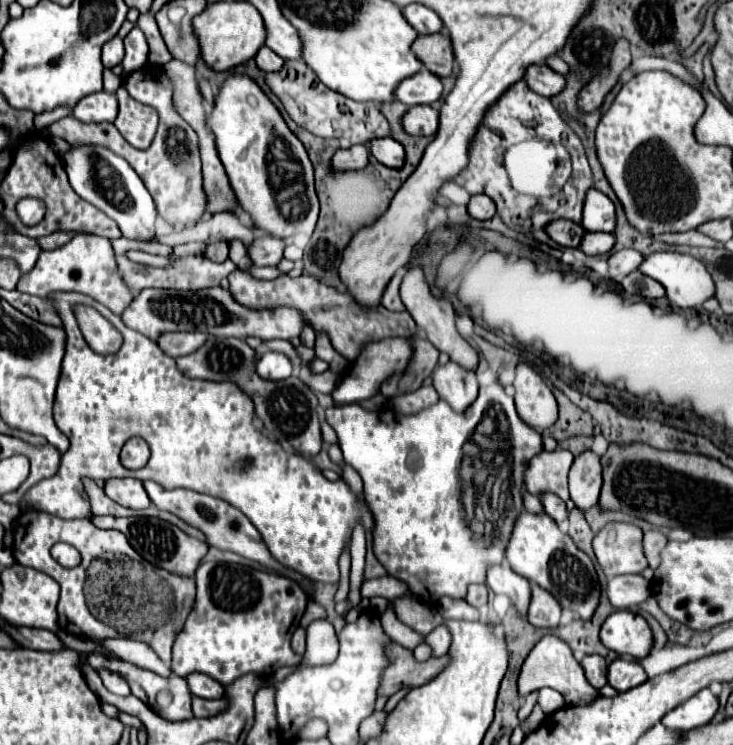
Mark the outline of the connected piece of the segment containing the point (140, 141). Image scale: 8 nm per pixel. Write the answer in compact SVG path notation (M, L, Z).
M123 87L117 89L117 99L119 115L115 119L115 127L133 147L145 149L157 131L155 109L141 105L139 101L133 101L133 97L129 97L129 93Z

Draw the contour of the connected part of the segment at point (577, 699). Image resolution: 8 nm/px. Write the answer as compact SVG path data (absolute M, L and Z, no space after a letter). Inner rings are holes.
M543 635L541 641L531 649L531 653L527 655L519 679L517 679L517 691L519 697L529 695L531 691L537 691L544 687L551 687L559 691L565 697L567 706L581 706L589 701L593 701L593 697L597 697L599 693L589 685L589 681L583 675L583 667L579 665L579 661L573 657L571 647L557 635Z

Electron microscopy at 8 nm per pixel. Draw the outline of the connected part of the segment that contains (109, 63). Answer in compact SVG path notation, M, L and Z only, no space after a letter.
M113 37L103 45L103 65L107 69L113 69L123 59L123 41L121 37Z

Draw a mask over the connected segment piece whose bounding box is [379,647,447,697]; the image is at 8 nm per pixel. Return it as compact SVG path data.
M405 647L393 649L393 667L385 669L385 681L381 683L381 693L379 695L393 695L401 687L419 687L431 681L445 665L447 657L431 657L425 663L415 661L413 653L407 651Z

